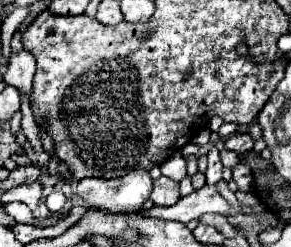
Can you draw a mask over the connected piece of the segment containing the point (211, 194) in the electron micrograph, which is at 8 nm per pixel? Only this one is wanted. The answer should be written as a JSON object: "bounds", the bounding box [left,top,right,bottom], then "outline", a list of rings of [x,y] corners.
{"bounds":[142,185,228,223],"outline":[[[206,185],[188,197],[180,197],[180,201],[172,207],[152,207],[150,211],[142,211],[146,217],[158,217],[168,221],[188,223],[192,219],[200,219],[204,213],[228,213],[226,199],[218,193],[216,185]]]}

